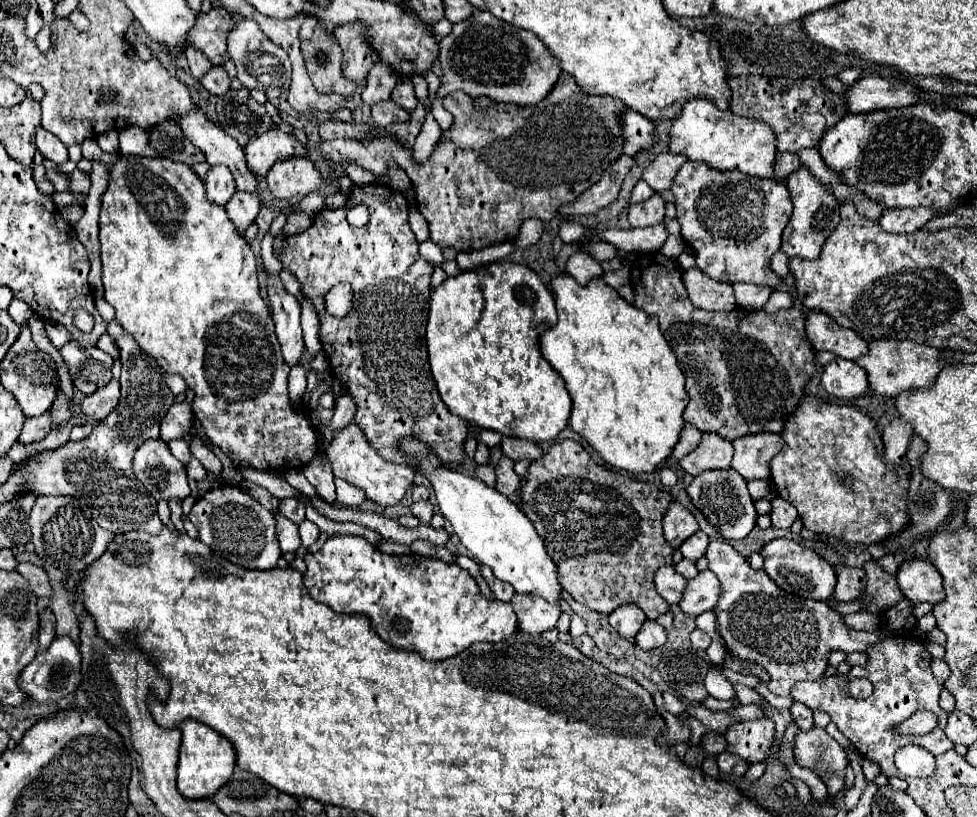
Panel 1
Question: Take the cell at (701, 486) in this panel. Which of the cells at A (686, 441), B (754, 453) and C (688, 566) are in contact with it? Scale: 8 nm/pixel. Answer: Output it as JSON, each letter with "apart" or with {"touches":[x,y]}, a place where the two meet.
{"A":"apart","B":{"touches":[739,474]},"C":"apart"}

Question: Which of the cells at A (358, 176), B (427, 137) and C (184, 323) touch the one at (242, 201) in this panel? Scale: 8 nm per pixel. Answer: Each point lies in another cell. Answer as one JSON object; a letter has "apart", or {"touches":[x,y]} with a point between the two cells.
{"A":"apart","B":"apart","C":{"touches":[231,220]}}

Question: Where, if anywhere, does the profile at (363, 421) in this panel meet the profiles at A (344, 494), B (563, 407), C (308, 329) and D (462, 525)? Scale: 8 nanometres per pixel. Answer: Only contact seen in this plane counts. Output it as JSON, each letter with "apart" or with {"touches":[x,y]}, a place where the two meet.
{"A":"apart","B":{"touches":[430,369]},"C":{"touches":[319,320]},"D":{"touches":[427,447]}}

